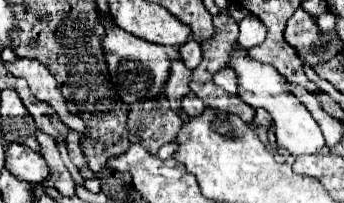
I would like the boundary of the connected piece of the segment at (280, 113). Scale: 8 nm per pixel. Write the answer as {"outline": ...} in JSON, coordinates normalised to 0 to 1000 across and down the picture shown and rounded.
{"outline":[[[698,232],[674,271],[674,340],[692,360],[692,468],[727,517],[727,527],[767,527],[785,547],[797,586],[797,645],[802,645],[802,704],[814,734],[826,734],[843,764],[907,764],[924,754],[948,695],[930,645],[930,616],[913,596],[901,547],[849,468],[831,389],[791,330],[750,300],[721,291],[715,251]]]}

